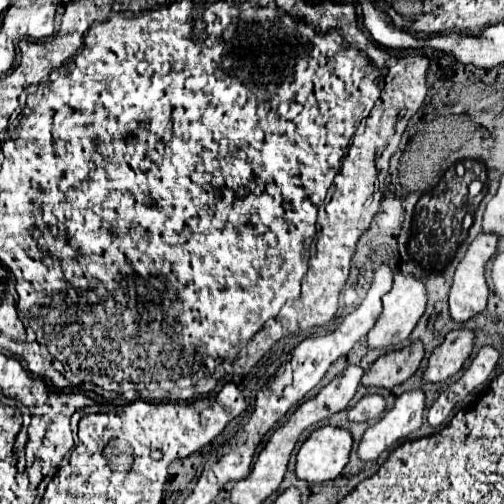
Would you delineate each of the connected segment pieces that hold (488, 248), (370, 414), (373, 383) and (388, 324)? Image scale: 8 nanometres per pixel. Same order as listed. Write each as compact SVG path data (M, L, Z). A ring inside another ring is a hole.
M480 233L456 267L454 283L448 297L450 317L456 323L472 319L486 307L488 285L484 279L484 265L494 255L496 241L496 235Z
M366 395L362 397L350 411L348 411L348 419L354 423L362 423L362 421L372 421L378 419L386 409L386 401L380 395Z
M420 341L380 355L362 377L364 387L392 389L416 373L424 357L424 347Z
M398 273L398 277L394 277L394 285L392 285L390 293L386 293L382 297L382 305L384 305L384 309L382 309L378 321L374 323L374 327L366 335L366 343L372 349L382 349L382 347L398 345L398 343L402 343L402 341L408 339L408 335L412 333L412 329L416 327L418 319L424 313L424 307L426 307L426 289L424 289L424 285L418 279Z

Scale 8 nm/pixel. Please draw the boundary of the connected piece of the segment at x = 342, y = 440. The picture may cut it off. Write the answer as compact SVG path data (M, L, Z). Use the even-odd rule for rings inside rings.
M322 427L316 429L296 455L296 477L308 485L332 481L348 463L352 435L346 429Z

